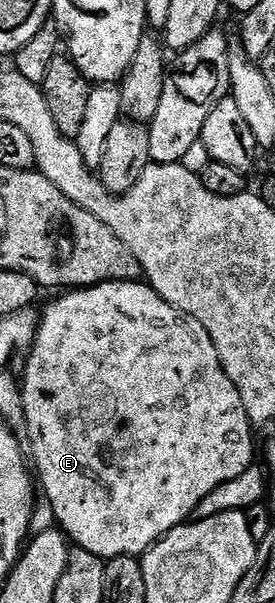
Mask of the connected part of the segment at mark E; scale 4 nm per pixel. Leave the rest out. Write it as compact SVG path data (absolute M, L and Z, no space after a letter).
M106 280L103 284L93 284L89 288L74 288L58 296L61 297L51 301L45 316L43 312L40 317L37 336L33 340L32 348L27 352L29 361L25 364L25 380L23 376L20 381L31 464L35 469L40 491L41 488L45 491L44 499L51 506L54 521L76 547L91 550L91 554L105 560L116 556L140 557L158 540L162 540L172 528L186 523L196 513L199 502L203 502L203 498L211 494L211 490L223 486L223 482L239 478L239 474L254 467L255 425L249 420L247 410L243 406L243 398L239 398L239 390L235 390L235 382L227 378L227 370L221 364L219 350L215 350L215 342L211 342L211 334L203 330L199 318L191 318L191 314L183 314L183 310L171 306L171 302L163 299L148 283L135 280Z

